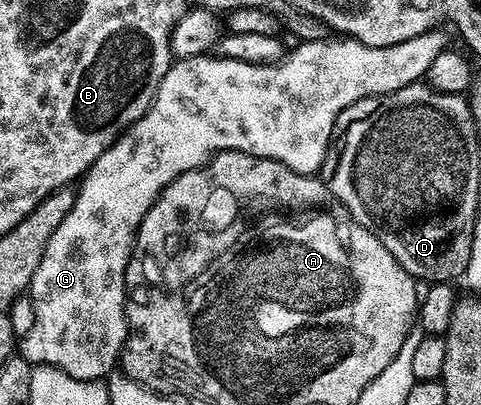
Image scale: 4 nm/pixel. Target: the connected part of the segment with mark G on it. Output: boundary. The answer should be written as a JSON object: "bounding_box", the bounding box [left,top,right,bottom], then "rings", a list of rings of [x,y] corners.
{"bounding_box":[18,27,450,381],"rings":[[[437,27],[418,35],[414,39],[406,39],[402,43],[394,43],[386,47],[370,47],[363,45],[360,41],[351,39],[336,39],[340,41],[301,41],[298,48],[291,50],[287,55],[273,61],[272,64],[255,65],[254,63],[240,62],[238,59],[217,57],[215,55],[205,55],[203,57],[181,57],[173,60],[169,65],[162,83],[158,87],[156,97],[152,101],[152,106],[145,111],[139,119],[128,129],[121,133],[120,137],[112,146],[98,159],[93,165],[88,167],[84,175],[82,184],[76,189],[74,207],[70,207],[70,215],[58,223],[54,235],[50,235],[50,243],[46,243],[46,255],[42,255],[42,263],[38,263],[38,271],[34,271],[30,286],[30,296],[34,307],[34,319],[36,325],[30,327],[30,331],[22,338],[18,345],[19,356],[25,357],[33,367],[37,365],[49,365],[55,369],[62,370],[66,375],[74,379],[83,381],[98,381],[107,378],[108,374],[117,368],[120,353],[124,350],[124,340],[128,338],[128,316],[124,313],[124,272],[128,266],[128,260],[132,254],[132,246],[136,243],[136,231],[140,228],[142,219],[146,211],[156,202],[160,192],[169,185],[178,175],[182,175],[191,169],[205,164],[213,155],[221,151],[238,151],[239,153],[249,153],[255,157],[265,157],[271,161],[281,161],[286,167],[290,167],[299,173],[309,175],[319,174],[320,168],[324,165],[324,156],[328,153],[328,144],[333,144],[336,131],[336,120],[346,107],[350,107],[358,99],[363,97],[379,97],[382,93],[393,93],[395,89],[401,89],[407,85],[415,85],[427,74],[430,63],[438,59],[438,55],[449,48],[450,41],[444,34],[443,28]]]}

